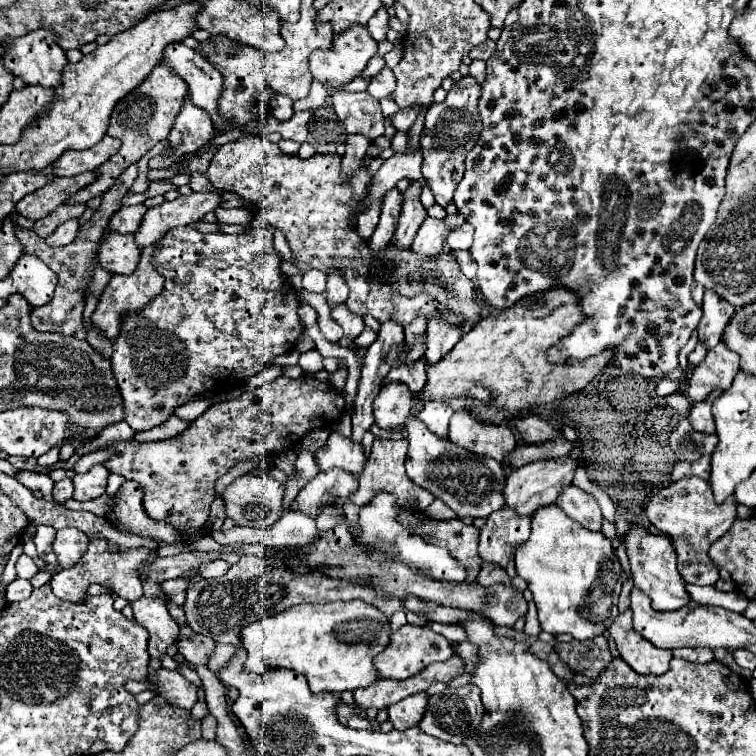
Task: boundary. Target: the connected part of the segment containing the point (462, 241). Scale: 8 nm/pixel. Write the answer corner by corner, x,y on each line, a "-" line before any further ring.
470,223
462,225
460,229
456,229
452,235
448,235
448,245
450,249
470,249
472,247
472,235
474,235
474,229

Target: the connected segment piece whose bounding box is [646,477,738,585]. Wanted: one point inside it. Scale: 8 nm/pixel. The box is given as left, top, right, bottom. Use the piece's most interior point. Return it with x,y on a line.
686,509

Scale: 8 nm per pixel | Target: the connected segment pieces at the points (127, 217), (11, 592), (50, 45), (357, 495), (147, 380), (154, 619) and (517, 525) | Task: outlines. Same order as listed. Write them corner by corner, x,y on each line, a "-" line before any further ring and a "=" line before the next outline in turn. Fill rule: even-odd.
132,205
132,207
122,207
118,209
112,219
110,219
110,229
118,233
136,233
140,227
148,207
146,205
=
14,579
8,587
6,587
6,599
8,599
8,603
12,603
12,601
22,601
22,599
26,599
28,595
32,593
32,585
30,585
30,581
28,579
=
38,29
30,31
22,37
6,37
4,39
4,65
8,71
12,71
16,77
20,77
26,85
42,85
42,87
56,87
60,85
60,73
66,67
68,59
60,45
54,41
54,33
50,29
=
374,439
372,443
372,451
370,451
370,457
366,459
366,465
364,465
364,471
360,473
360,487
344,501
344,511
346,511
346,517
350,521
356,521
356,513
360,511
360,507
364,507
376,493
380,491
386,491
386,493
394,493
398,495
398,507
404,505
404,501
416,497
416,501
420,501
420,509
426,509
432,501
434,501
434,495
428,493
426,489
420,489
418,485
414,485
406,471
404,471
404,459
406,459
406,453
408,453
408,439
=
190,225
176,227
162,237
154,261
166,277
164,289
142,311
128,313
122,319
110,357
124,397
126,423
136,431
148,431
164,423
178,405
186,403
188,395
214,391
220,383
232,381
232,373
234,381
260,373
278,355
292,351
302,333
296,313
300,301
290,281
280,273
280,255
272,247
270,229
252,227
248,233
226,235
200,233
=
146,597
132,601
130,607
134,609
134,621
142,625
148,633
148,653
150,657
160,657
166,653
166,647
174,643
178,635
178,625
170,617
166,603
160,597
=
504,507
492,513
480,529
480,555
484,561
498,563
512,577
514,553
530,537
532,515
518,515
514,509

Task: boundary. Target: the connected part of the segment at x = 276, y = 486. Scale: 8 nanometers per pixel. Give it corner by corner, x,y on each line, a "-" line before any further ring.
240,475
222,493
226,505
226,517
230,517
238,527
270,527
282,515
284,485
274,481
270,475

